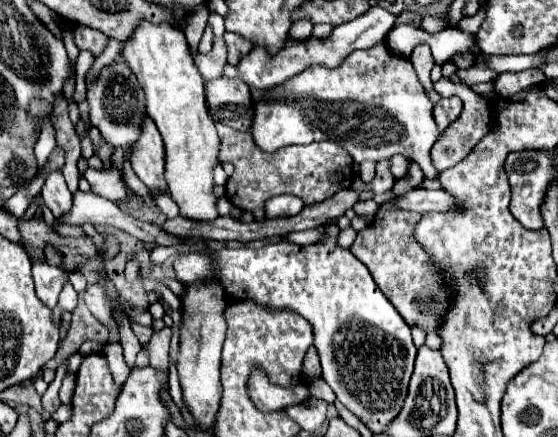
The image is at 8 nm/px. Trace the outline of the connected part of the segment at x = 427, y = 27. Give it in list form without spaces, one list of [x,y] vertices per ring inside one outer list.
[[[426,16],[421,20],[420,28],[430,34],[435,34],[445,29],[445,23],[434,16]]]

